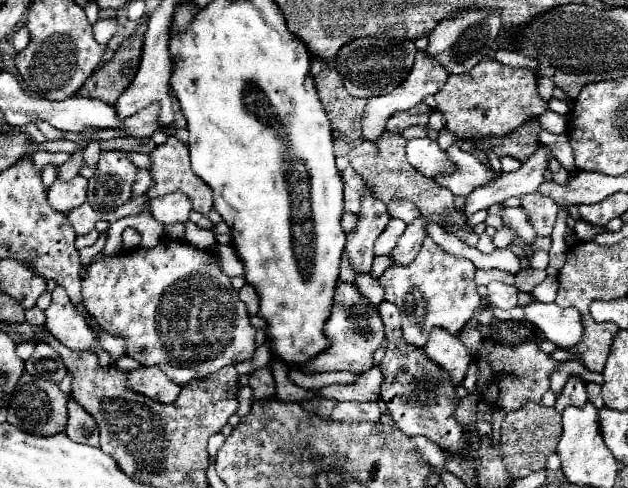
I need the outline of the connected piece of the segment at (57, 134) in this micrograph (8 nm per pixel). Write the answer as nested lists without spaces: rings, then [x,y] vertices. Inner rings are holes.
[[[35,123],[37,125],[37,129],[49,139],[49,141],[55,141],[55,139],[65,139],[65,133],[61,133],[61,131],[57,131],[55,127],[51,127],[49,123]]]

